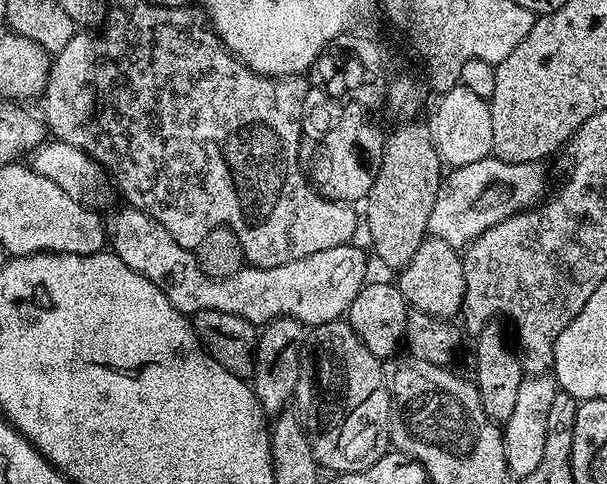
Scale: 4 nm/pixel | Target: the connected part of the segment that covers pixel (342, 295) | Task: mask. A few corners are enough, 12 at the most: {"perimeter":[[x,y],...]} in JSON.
{"perimeter":[[124,208],[112,252],[186,315],[258,327],[344,318],[367,283],[352,243],[208,277],[163,223]]}

